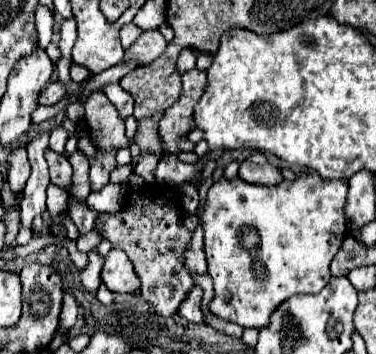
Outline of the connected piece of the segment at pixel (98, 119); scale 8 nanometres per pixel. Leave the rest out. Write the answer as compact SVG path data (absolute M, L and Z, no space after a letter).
M95 91L85 101L85 123L95 135L95 147L99 151L119 151L131 147L125 135L125 123L119 119L115 107L109 103L103 91Z

